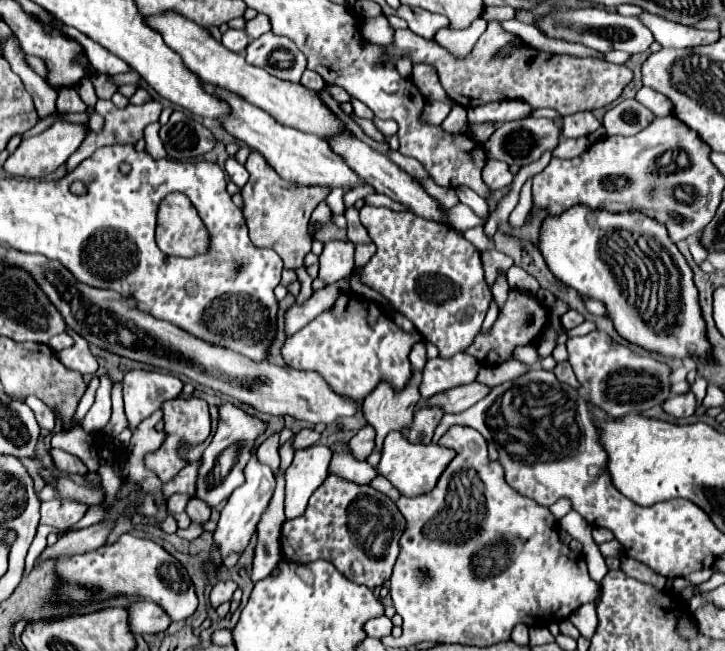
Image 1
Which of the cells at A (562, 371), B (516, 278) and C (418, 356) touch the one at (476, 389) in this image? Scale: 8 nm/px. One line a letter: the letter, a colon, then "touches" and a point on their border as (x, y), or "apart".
A: apart
B: apart
C: apart

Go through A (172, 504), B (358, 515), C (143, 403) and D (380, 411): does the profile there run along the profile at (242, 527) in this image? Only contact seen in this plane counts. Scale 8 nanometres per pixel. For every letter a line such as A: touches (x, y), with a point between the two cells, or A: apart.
A: apart
B: apart
C: apart
D: apart

